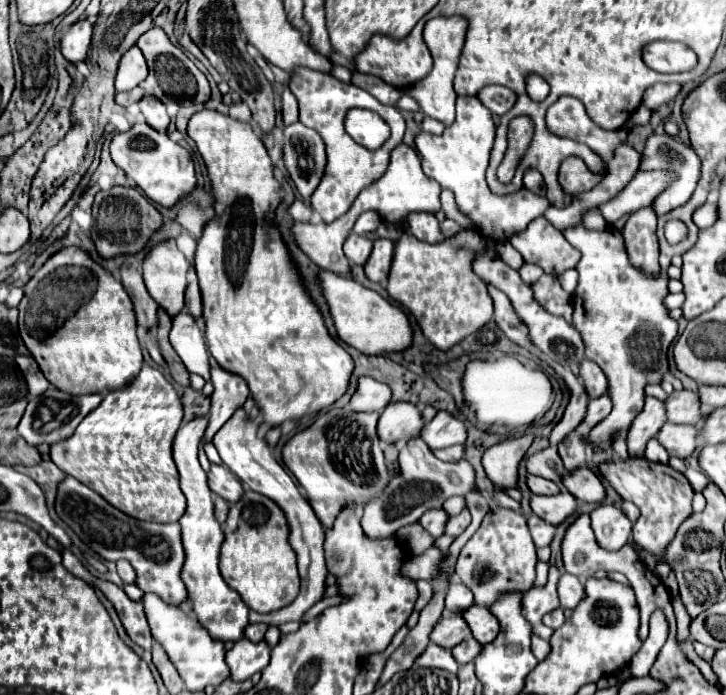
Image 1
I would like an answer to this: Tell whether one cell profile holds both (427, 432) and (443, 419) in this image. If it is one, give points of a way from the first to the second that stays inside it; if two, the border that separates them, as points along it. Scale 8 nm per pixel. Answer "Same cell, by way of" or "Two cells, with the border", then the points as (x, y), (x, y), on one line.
Same cell, by way of (435, 427)

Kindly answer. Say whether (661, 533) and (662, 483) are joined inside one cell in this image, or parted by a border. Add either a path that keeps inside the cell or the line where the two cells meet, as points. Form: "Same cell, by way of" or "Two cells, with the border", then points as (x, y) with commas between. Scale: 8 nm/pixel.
Same cell, by way of (665, 508)

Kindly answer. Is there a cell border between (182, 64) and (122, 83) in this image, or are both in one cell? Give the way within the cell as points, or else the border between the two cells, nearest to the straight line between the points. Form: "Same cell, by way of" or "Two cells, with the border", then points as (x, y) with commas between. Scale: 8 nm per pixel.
Two cells, with the border (137, 44), (144, 54), (149, 69), (148, 76), (139, 86)

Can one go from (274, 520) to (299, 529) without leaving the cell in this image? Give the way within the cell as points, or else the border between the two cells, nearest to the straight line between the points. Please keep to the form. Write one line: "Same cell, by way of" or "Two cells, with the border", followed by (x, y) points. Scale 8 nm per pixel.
Two cells, with the border (250, 489), (260, 493), (260, 495), (265, 495), (268, 499), (272, 499), (284, 511), (289, 525), (289, 544), (296, 552), (298, 569)

